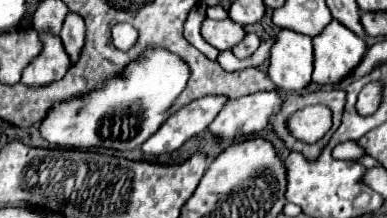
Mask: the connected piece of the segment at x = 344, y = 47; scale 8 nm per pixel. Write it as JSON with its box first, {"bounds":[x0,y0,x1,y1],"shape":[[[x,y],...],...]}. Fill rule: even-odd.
{"bounds":[313,20,367,88],"shape":[[[337,20],[327,24],[319,36],[313,38],[315,48],[315,70],[313,82],[333,88],[343,80],[363,58],[367,46],[365,40],[343,28]]]}

